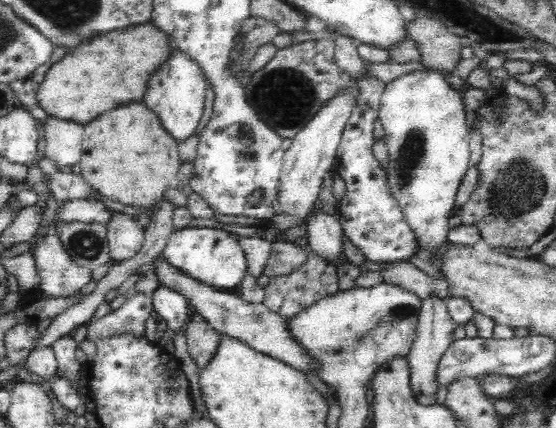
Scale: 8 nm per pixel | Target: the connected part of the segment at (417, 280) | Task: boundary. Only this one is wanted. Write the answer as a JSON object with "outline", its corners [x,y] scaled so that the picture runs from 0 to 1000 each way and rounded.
{"outline":[[[737,612],[680,614],[687,661],[721,668],[745,682],[763,701],[773,685],[784,685],[795,699],[808,692],[811,666],[804,654],[781,654]]]}

